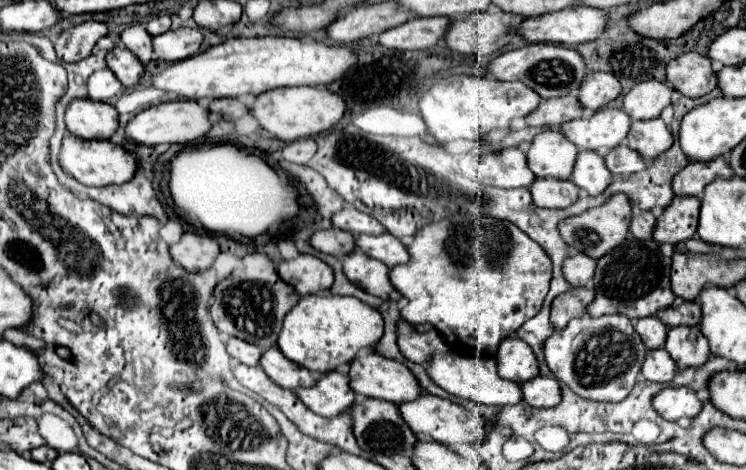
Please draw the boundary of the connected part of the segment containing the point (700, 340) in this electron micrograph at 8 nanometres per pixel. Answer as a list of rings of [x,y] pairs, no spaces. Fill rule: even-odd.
[[[696,326],[670,328],[664,348],[680,370],[690,366],[700,366],[710,356],[708,342],[704,340],[704,336],[700,334],[700,328]]]

